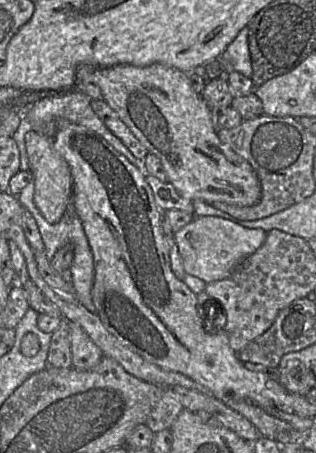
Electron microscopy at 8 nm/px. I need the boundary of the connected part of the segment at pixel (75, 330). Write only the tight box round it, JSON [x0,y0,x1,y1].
[64,321,104,370]

